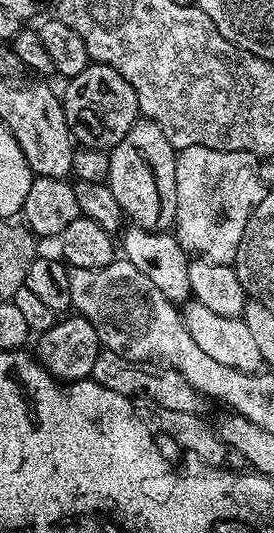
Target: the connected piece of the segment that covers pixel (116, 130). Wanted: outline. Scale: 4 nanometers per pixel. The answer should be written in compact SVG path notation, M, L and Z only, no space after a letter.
M89 62L78 77L67 80L63 84L62 102L66 125L70 129L73 140L81 147L111 152L130 133L137 119L141 118L138 97L134 97L134 89L130 89L130 81L118 73L110 65Z

